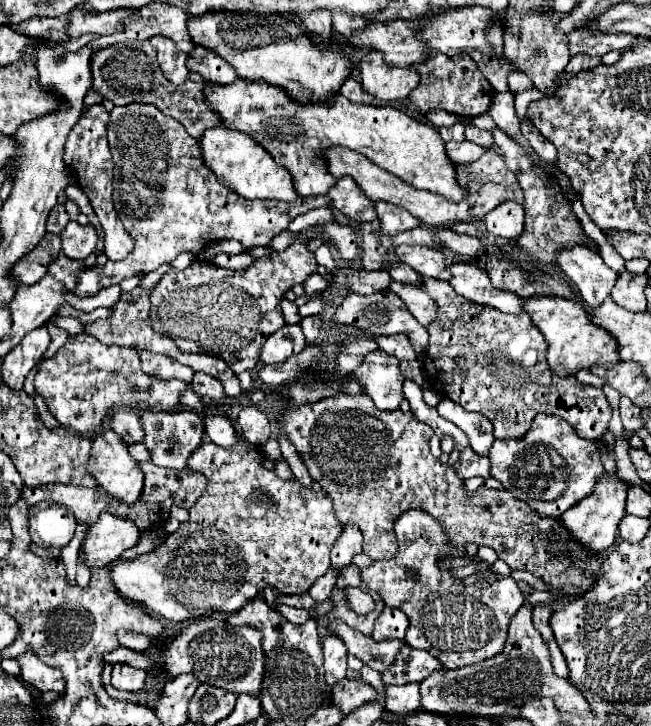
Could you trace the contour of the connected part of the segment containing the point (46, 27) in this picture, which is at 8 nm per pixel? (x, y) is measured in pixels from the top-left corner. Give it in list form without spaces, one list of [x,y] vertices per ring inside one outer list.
[[[68,14],[59,17],[34,17],[32,20],[26,20],[22,24],[12,26],[16,32],[22,32],[26,36],[42,36],[48,38],[48,44],[68,40],[64,36],[64,28],[69,22]]]

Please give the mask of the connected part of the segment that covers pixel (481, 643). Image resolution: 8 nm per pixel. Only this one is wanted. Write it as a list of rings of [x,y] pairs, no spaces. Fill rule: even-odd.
[[[420,510],[402,512],[394,524],[394,530],[398,536],[400,552],[392,560],[378,560],[372,566],[368,566],[366,570],[362,570],[362,580],[384,598],[386,606],[398,608],[408,616],[410,628],[406,632],[406,644],[412,648],[418,648],[418,650],[426,650],[434,658],[438,658],[442,654],[442,666],[452,668],[452,670],[482,662],[486,658],[492,658],[498,652],[502,652],[506,638],[508,638],[510,618],[518,612],[520,604],[524,602],[522,592],[520,592],[518,584],[514,582],[514,578],[500,576],[500,584],[490,584],[486,580],[478,580],[474,584],[462,584],[456,576],[452,576],[450,570],[446,570],[446,568],[440,570],[440,552],[450,552],[452,544],[448,544],[448,536],[440,528],[440,524],[426,512],[420,512]],[[408,568],[416,570],[418,578],[410,580],[410,576],[406,572]]]

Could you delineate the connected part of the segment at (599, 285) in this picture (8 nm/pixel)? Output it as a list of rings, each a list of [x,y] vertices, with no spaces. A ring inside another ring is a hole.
[[[586,246],[562,250],[556,256],[556,264],[578,288],[582,300],[590,308],[598,308],[604,302],[604,298],[610,296],[610,290],[618,280],[618,272],[608,268],[600,254],[592,252]]]

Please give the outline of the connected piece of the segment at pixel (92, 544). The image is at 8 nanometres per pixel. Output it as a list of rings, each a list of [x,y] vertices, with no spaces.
[[[102,512],[100,518],[88,528],[82,542],[84,562],[88,568],[104,568],[118,560],[120,554],[140,540],[140,528],[128,518]]]

